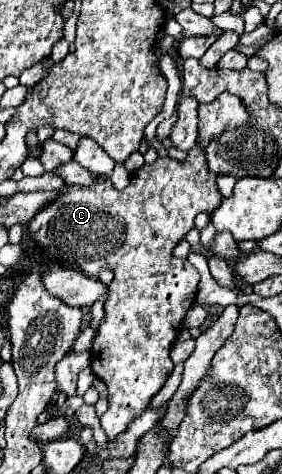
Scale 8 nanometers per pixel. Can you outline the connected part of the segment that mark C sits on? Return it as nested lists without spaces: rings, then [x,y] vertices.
[[[219,94],[213,102],[199,104],[197,114],[197,142],[187,152],[183,162],[169,156],[159,156],[153,164],[143,164],[137,172],[133,172],[125,190],[117,190],[105,176],[97,176],[93,186],[65,184],[59,190],[59,198],[49,202],[49,206],[45,204],[27,224],[27,234],[37,244],[37,248],[57,260],[61,266],[73,266],[73,270],[81,270],[83,274],[95,274],[103,268],[115,272],[109,298],[105,302],[105,318],[99,326],[99,332],[95,334],[91,348],[91,370],[99,380],[105,382],[109,390],[109,408],[101,416],[101,428],[109,440],[115,440],[117,434],[125,432],[129,424],[149,408],[153,396],[161,390],[173,370],[169,352],[179,330],[183,328],[181,322],[185,314],[195,302],[199,282],[199,272],[195,266],[191,266],[189,260],[175,258],[173,250],[185,238],[185,234],[195,228],[195,216],[201,212],[211,214],[223,200],[217,188],[217,174],[209,172],[205,166],[205,146],[223,132],[235,130],[253,120],[253,116],[247,112],[247,106],[233,94]]]

